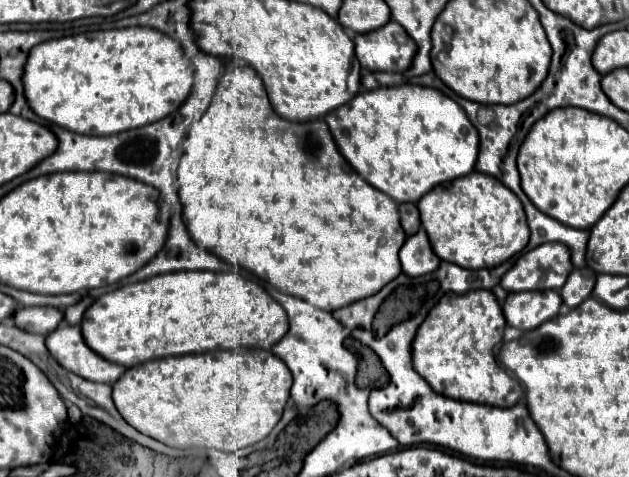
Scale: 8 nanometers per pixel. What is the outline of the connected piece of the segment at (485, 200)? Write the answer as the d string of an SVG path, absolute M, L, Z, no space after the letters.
M472 171L454 181L436 185L418 201L418 209L420 209L422 229L428 233L434 253L442 261L450 261L466 269L496 267L502 261L516 255L518 251L522 251L528 243L528 225L526 225L526 215L524 215L520 199L506 185L496 181L496 177L490 177L486 173Z

